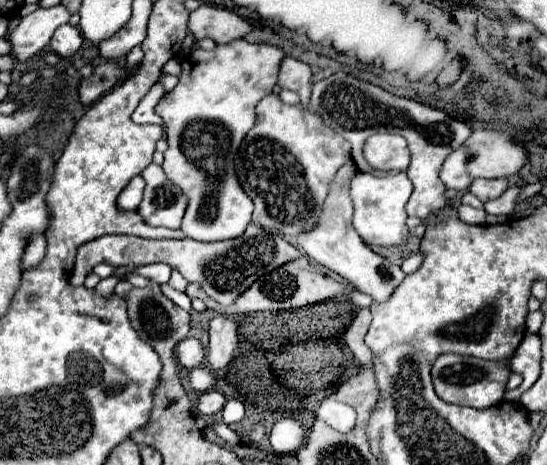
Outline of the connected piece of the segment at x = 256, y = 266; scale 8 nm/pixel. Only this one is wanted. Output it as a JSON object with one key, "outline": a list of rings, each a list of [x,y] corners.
{"outline":[[[250,224],[240,238],[224,242],[196,242],[190,238],[182,240],[146,240],[138,236],[100,236],[78,248],[74,270],[70,276],[72,286],[83,285],[86,276],[96,264],[106,262],[114,266],[144,266],[152,262],[166,262],[176,268],[188,282],[198,282],[210,298],[222,306],[230,306],[246,288],[252,286],[262,274],[284,266],[286,262],[300,258],[300,250],[288,244],[278,234],[266,232],[264,228]]]}

